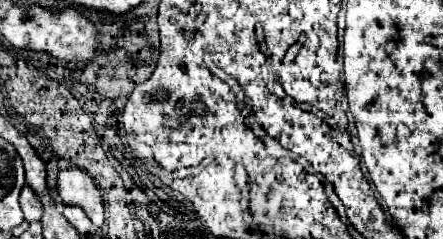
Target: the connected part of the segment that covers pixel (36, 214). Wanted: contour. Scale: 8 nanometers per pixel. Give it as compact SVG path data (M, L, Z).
M29 185L23 187L19 203L21 203L21 211L25 215L25 221L31 223L31 221L39 221L41 219L41 203L37 201L37 195L33 193L33 189L29 189Z

